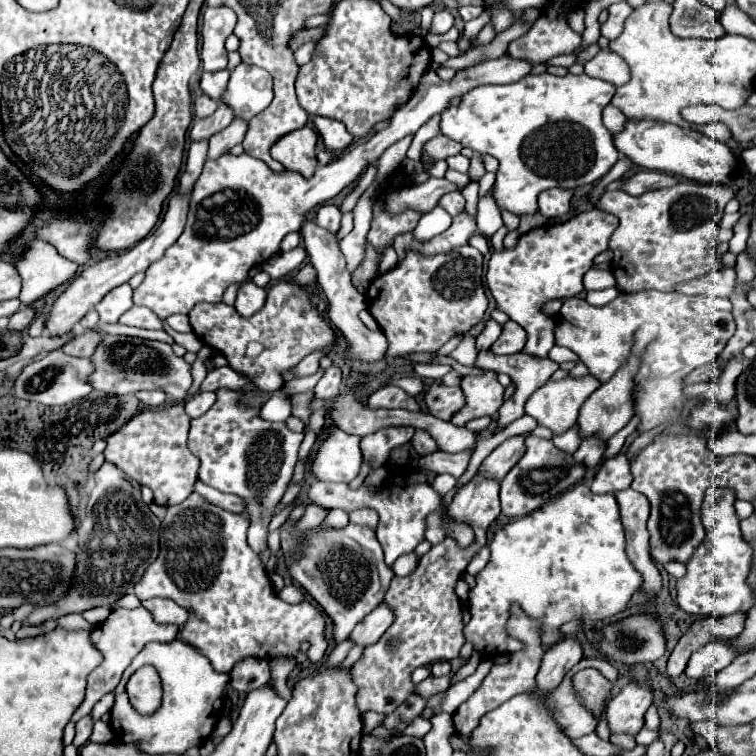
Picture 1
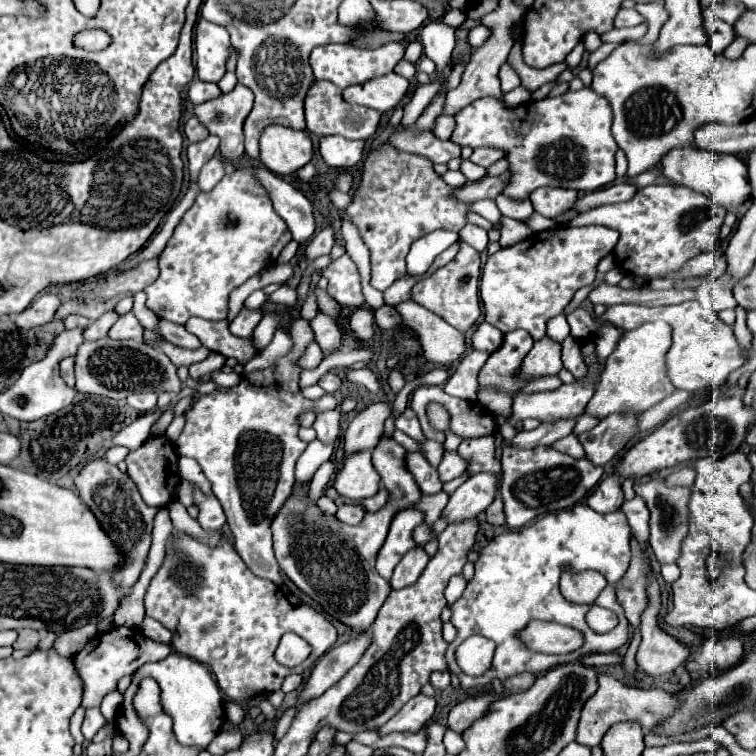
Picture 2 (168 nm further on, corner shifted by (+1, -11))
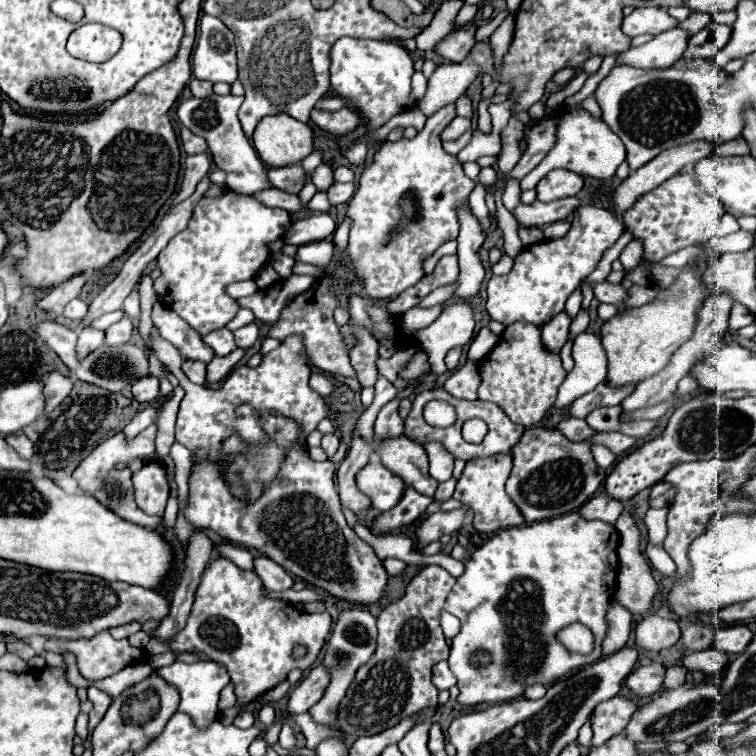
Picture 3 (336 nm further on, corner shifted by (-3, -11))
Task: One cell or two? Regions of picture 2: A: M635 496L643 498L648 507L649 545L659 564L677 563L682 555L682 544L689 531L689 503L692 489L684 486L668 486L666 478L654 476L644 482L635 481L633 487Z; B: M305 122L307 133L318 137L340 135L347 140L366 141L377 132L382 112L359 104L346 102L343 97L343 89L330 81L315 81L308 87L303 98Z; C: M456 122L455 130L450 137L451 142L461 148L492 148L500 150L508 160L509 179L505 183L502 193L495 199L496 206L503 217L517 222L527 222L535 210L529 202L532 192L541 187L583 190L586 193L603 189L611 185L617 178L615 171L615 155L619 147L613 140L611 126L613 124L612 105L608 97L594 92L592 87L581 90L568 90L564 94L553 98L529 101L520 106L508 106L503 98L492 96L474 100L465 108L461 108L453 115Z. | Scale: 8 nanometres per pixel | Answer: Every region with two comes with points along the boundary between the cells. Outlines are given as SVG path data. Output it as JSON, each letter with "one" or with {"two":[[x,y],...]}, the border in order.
{"A":"one","B":"one","C":{"two":[[502,191],[512,199],[528,199]]}}

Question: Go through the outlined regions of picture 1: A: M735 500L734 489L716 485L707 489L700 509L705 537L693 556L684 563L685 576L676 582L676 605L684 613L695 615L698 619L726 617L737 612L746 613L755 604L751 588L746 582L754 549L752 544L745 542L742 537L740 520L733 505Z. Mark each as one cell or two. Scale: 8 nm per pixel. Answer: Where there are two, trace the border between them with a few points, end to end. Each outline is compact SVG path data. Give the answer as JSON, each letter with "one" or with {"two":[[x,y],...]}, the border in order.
{"A":"one"}

